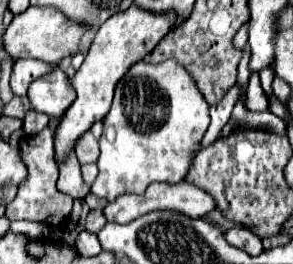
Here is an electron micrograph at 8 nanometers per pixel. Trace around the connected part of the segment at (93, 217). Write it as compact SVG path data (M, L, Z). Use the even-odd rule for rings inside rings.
M90 211L88 215L88 221L86 221L86 231L92 231L92 233L100 233L100 229L104 229L106 225L106 217L102 211Z

